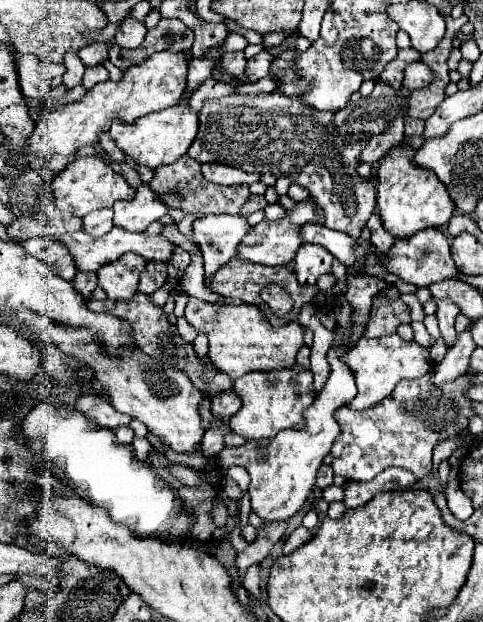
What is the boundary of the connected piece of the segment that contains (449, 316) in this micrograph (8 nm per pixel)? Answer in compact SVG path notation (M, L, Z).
M435 299L437 303L437 319L439 319L439 329L441 329L441 337L445 339L447 347L453 345L453 341L457 339L457 333L455 333L455 317L459 315L459 307L451 301L439 301Z

